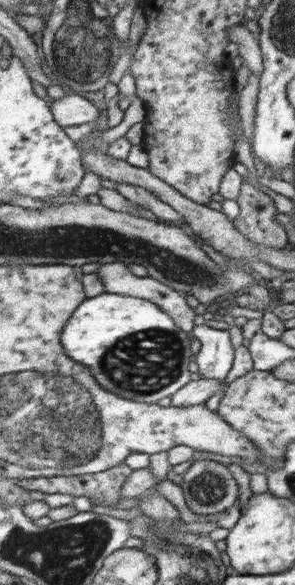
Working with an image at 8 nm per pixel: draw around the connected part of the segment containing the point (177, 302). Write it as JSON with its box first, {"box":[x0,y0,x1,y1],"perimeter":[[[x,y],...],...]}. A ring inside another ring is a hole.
{"box":[97,263,198,332],"perimeter":[[[103,263],[97,271],[105,283],[107,293],[131,295],[152,301],[163,308],[183,331],[193,332],[198,321],[198,309],[187,305],[185,297],[179,295],[168,284],[153,277],[139,277],[128,264]]]}

